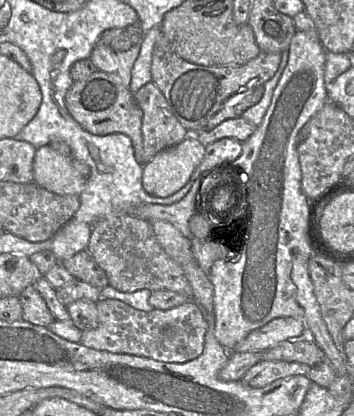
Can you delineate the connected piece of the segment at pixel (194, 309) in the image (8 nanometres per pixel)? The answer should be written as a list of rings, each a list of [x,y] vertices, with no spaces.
[[[115,299],[96,302],[98,325],[83,330],[80,343],[88,348],[117,354],[131,354],[167,363],[186,363],[199,357],[205,348],[208,323],[194,300],[169,310],[137,310]]]

